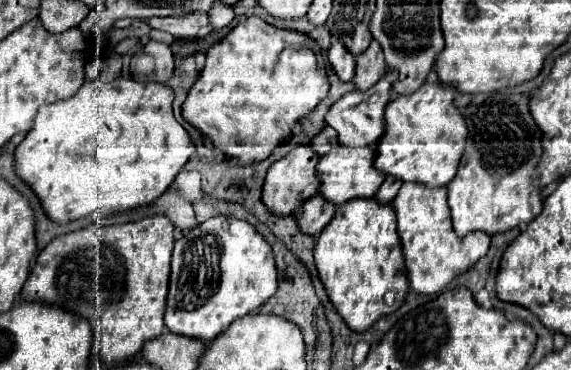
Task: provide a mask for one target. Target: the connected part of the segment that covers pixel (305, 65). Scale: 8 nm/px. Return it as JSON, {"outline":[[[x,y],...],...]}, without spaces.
{"outline":[[[250,16],[206,52],[206,66],[188,92],[182,116],[226,158],[238,160],[238,164],[246,166],[268,158],[270,152],[290,136],[292,126],[310,114],[322,98],[326,98],[328,88],[330,84],[326,80],[322,52],[312,38],[300,32],[274,28],[258,16]]]}

